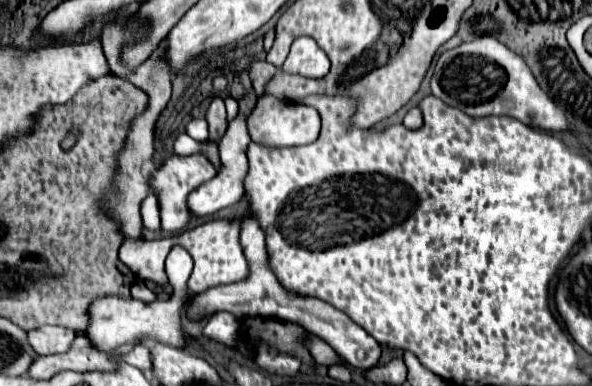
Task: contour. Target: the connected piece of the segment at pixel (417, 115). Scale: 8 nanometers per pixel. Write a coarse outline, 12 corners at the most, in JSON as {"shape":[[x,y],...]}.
{"shape":[[413,107],[403,119],[407,129],[417,129],[423,123],[421,111]]}

